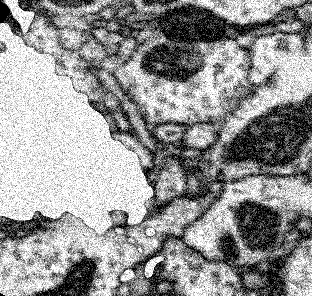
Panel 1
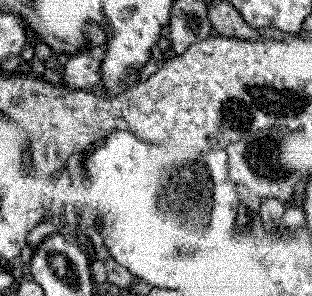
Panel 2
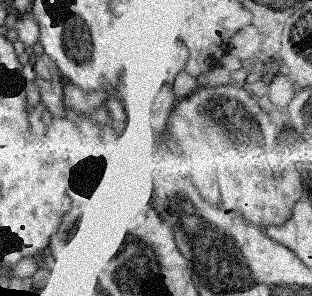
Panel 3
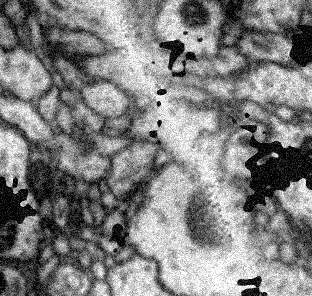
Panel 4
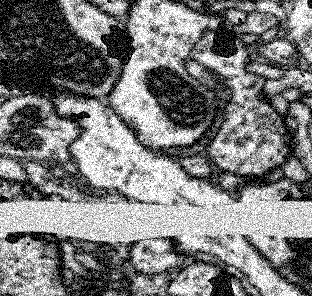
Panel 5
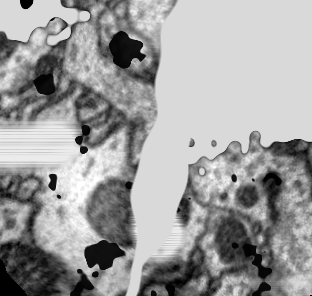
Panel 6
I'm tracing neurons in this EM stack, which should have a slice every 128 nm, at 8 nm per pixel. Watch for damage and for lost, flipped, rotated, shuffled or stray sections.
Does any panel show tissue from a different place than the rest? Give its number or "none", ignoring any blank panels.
5

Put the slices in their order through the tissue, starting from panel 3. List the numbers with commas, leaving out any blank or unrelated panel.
3, 1, 4, 6, 2

